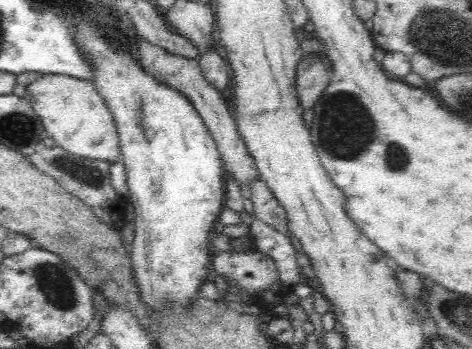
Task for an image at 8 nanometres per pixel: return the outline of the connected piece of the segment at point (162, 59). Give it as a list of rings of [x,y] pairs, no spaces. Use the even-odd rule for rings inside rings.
[[[135,35],[138,41],[139,62],[140,64],[159,81],[164,81],[167,85],[177,89],[183,95],[189,98],[197,113],[203,118],[209,133],[213,136],[217,144],[225,172],[230,173],[234,180],[239,184],[249,184],[249,181],[258,175],[258,171],[251,166],[252,157],[247,151],[245,142],[241,139],[238,132],[238,125],[233,116],[229,114],[227,107],[227,96],[218,89],[215,89],[203,75],[199,62],[197,60],[172,55],[163,49],[151,43],[148,39]]]

